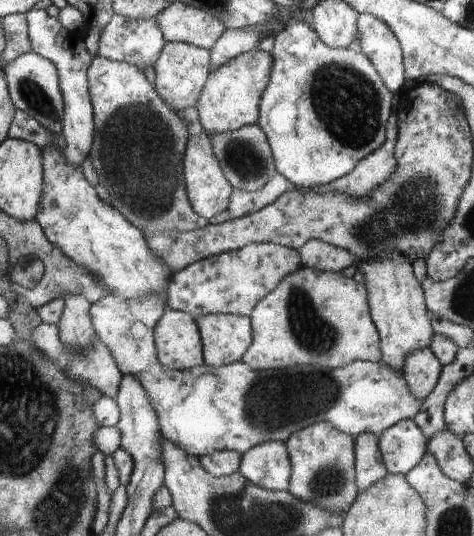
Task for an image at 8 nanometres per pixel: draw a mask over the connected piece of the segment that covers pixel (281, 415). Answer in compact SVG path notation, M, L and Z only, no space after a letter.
M152 294L131 300L109 295L92 304L90 313L98 338L111 351L122 376L138 378L147 391L149 400L159 415L163 436L173 444L180 445L185 452L198 457L215 451L237 451L245 454L267 441L286 443L297 431L325 421L354 437L364 433L379 437L381 431L400 420L412 419L420 410L423 399L414 397L401 373L381 361L357 361L338 369L299 366L257 370L243 361L219 368L205 364L190 371L167 368L161 364L156 349L156 324L167 308L168 295Z

